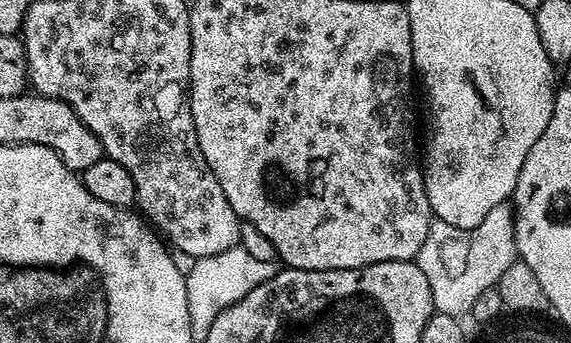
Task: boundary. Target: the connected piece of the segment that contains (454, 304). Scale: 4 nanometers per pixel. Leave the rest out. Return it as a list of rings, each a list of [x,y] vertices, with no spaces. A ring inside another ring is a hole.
[[[509,202],[495,204],[495,208],[491,208],[491,212],[483,216],[483,224],[470,230],[455,228],[446,222],[434,220],[429,225],[427,238],[423,240],[423,246],[419,248],[415,261],[423,272],[423,276],[427,276],[431,284],[431,296],[436,313],[449,314],[456,319],[460,319],[461,314],[468,315],[472,311],[476,298],[482,292],[494,289],[503,276],[503,272],[507,272],[507,268],[511,268],[511,264],[518,261],[512,205]]]

